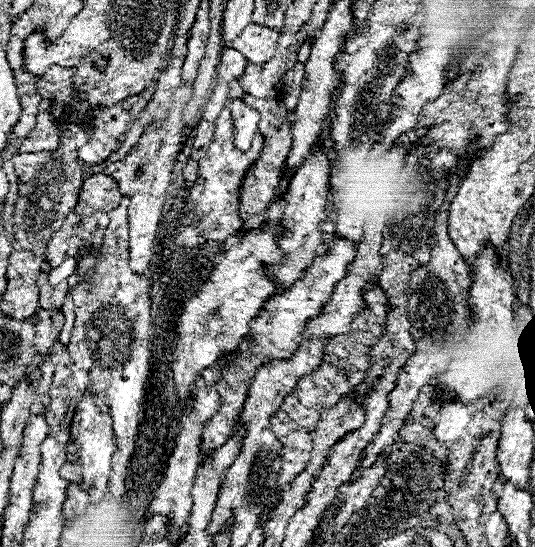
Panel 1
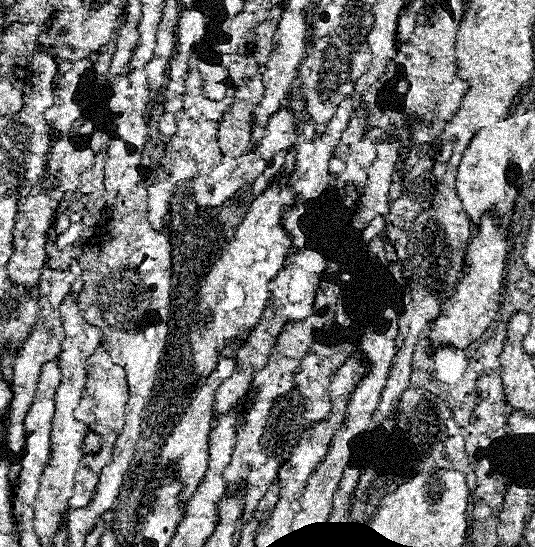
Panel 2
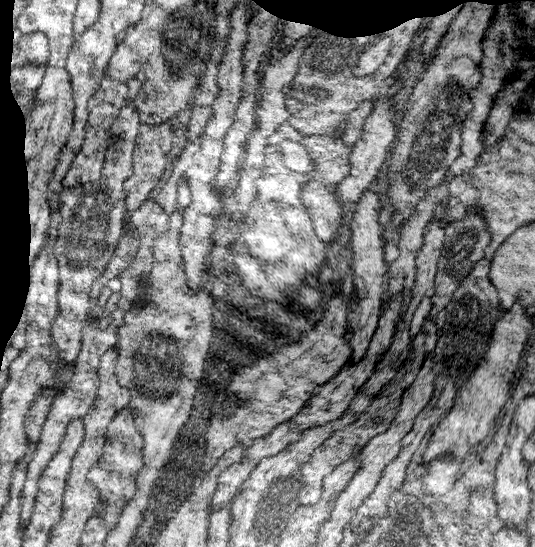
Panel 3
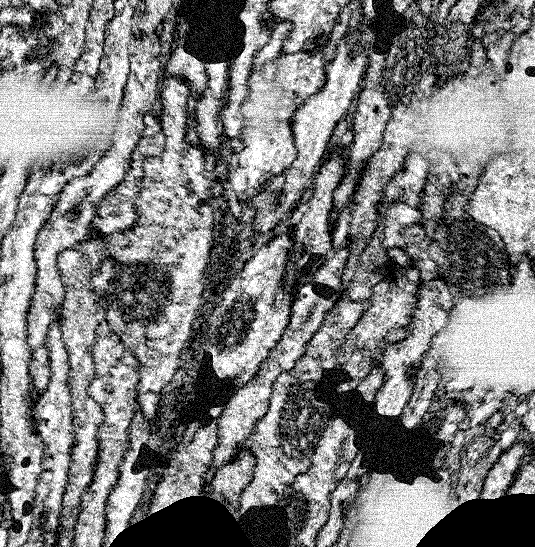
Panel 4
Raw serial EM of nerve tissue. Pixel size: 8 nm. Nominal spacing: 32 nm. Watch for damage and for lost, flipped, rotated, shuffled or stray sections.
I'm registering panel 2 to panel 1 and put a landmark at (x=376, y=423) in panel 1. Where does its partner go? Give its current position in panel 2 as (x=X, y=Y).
(x=387, y=369)

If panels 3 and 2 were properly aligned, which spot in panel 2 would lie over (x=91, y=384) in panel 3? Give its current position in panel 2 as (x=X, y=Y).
(x=56, y=322)

